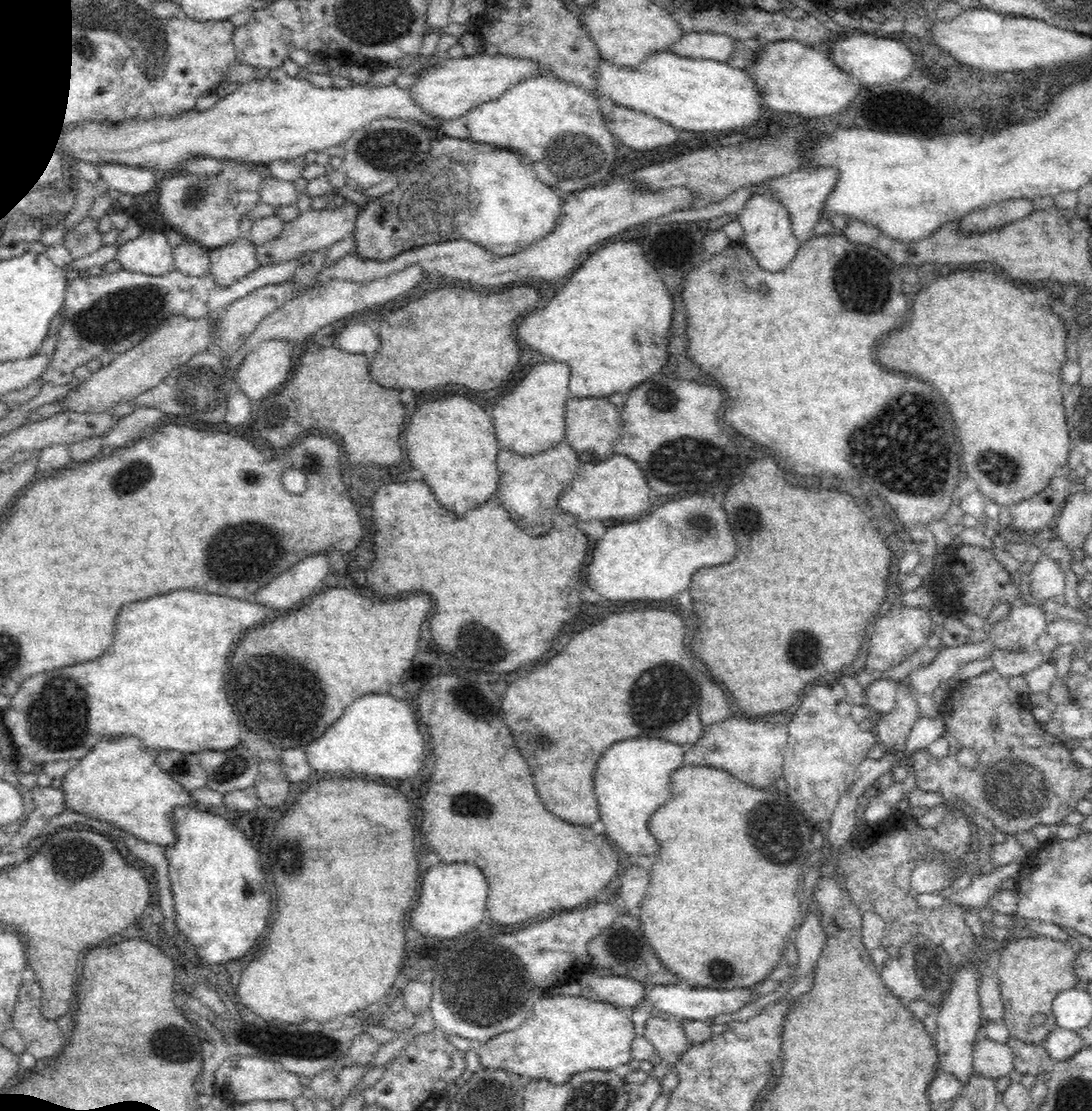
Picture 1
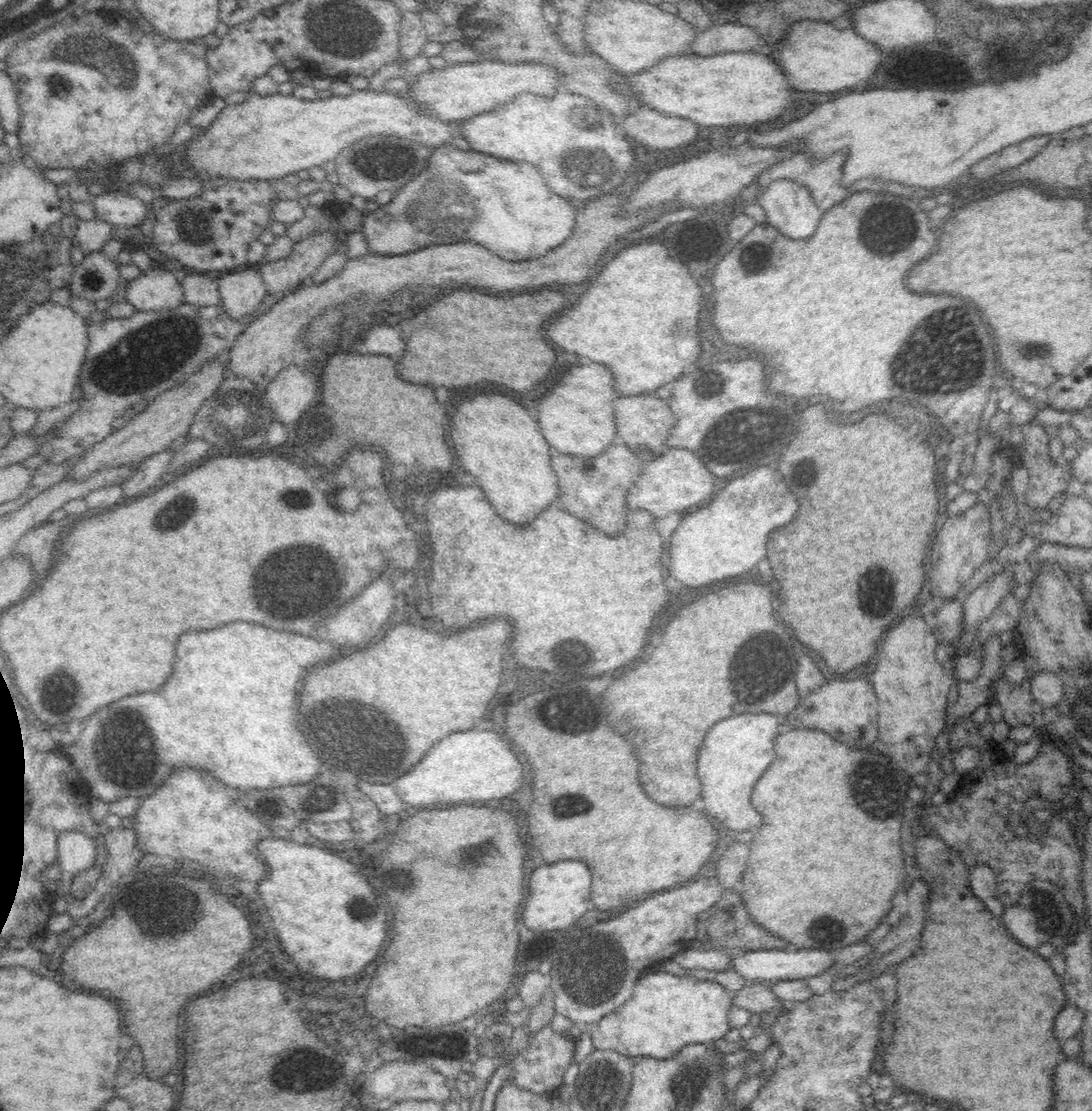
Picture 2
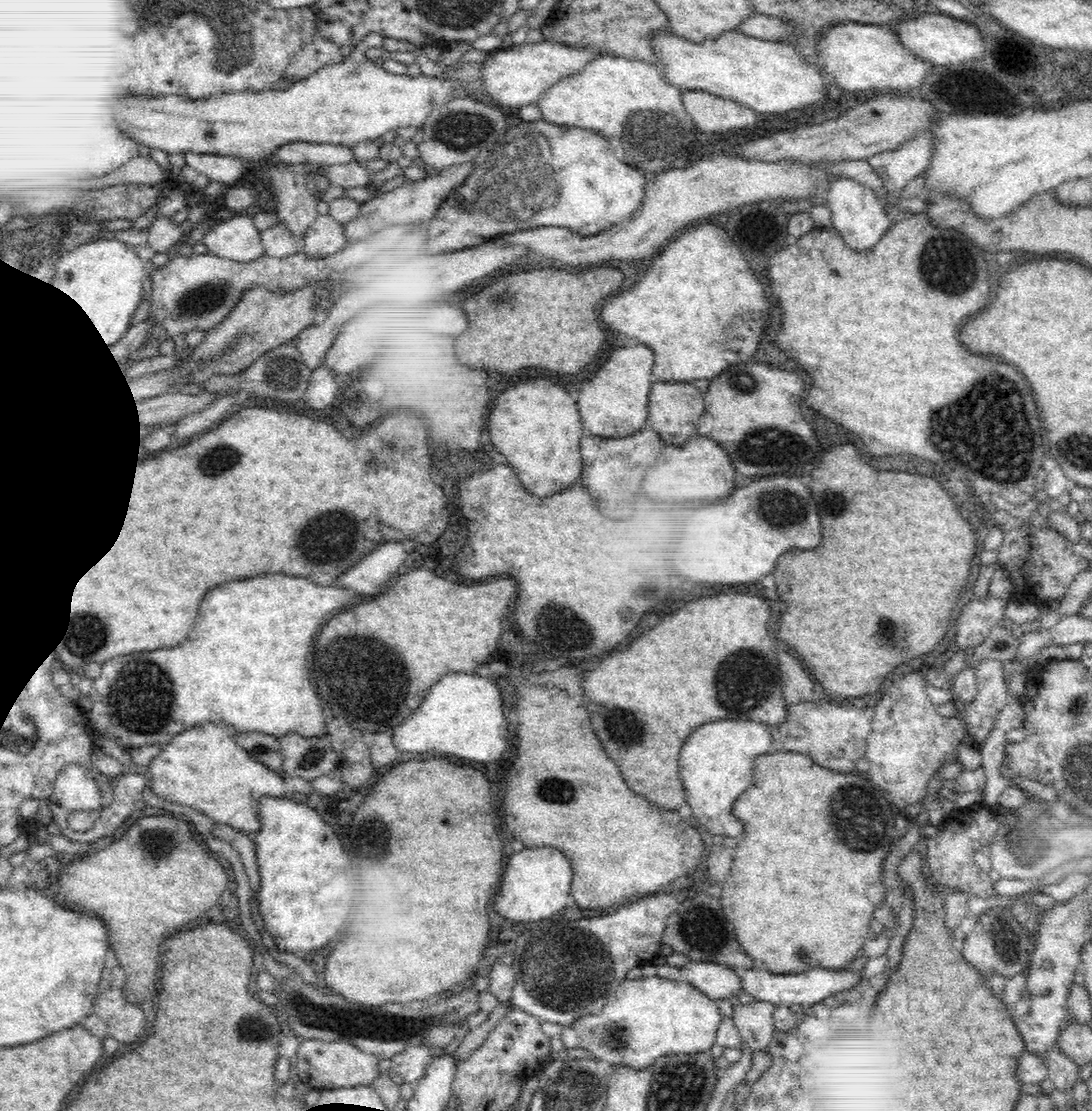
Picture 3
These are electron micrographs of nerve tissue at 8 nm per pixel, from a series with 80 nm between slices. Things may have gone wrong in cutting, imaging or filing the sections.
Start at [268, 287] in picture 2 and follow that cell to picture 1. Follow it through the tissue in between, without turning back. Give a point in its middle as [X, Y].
[316, 231]

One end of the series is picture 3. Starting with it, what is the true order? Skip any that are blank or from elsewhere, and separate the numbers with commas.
3, 1, 2

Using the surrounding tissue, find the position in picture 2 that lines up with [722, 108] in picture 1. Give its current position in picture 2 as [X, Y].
[736, 99]

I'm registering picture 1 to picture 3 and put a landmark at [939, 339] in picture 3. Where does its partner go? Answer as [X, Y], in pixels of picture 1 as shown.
[857, 355]

